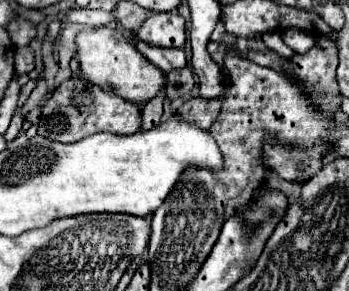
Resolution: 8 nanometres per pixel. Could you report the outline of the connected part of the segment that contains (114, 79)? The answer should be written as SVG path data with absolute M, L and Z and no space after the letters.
M91 29L91 31L81 31L75 37L77 45L77 61L81 67L83 77L101 87L105 93L113 93L121 99L133 101L133 103L147 103L157 95L157 91L163 87L163 73L155 69L125 35L121 35L117 29Z

